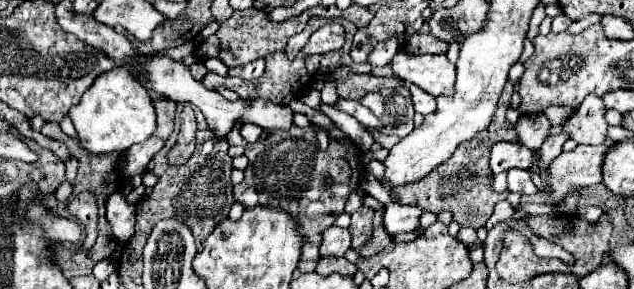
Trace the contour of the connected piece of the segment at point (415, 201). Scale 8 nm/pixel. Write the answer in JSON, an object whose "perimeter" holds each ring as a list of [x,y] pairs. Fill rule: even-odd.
{"perimeter":[[[461,143],[455,153],[449,157],[449,161],[437,165],[429,175],[423,177],[423,181],[415,181],[411,185],[399,185],[397,197],[399,203],[405,205],[421,205],[427,207],[427,211],[437,213],[437,201],[441,201],[443,211],[453,213],[453,221],[465,227],[479,229],[485,225],[485,221],[491,217],[495,203],[507,197],[507,193],[495,193],[491,191],[491,169],[489,169],[489,149],[495,143]]]}

